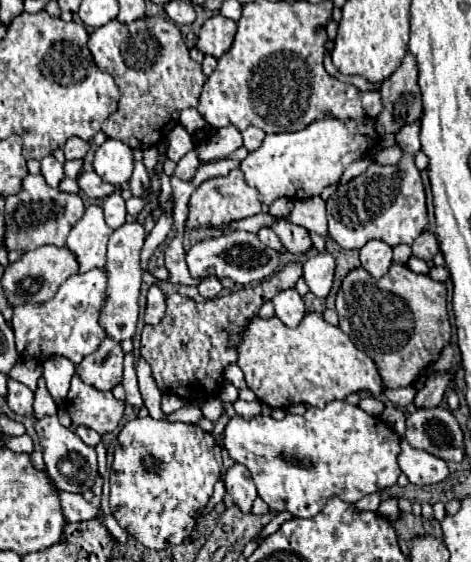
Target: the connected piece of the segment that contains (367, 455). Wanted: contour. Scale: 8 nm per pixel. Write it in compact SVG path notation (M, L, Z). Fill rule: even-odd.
M333 400L323 410L309 406L303 416L293 416L287 412L283 420L273 420L271 416L255 416L251 420L243 420L239 416L233 416L223 438L229 456L239 464L245 464L253 478L257 476L257 492L269 504L269 508L275 512L289 510L299 518L315 516L321 510L319 502L325 502L335 494L341 500L355 504L375 490L393 486L401 474L397 464L399 442L401 438L383 420L369 416L359 406L351 406L345 400Z

